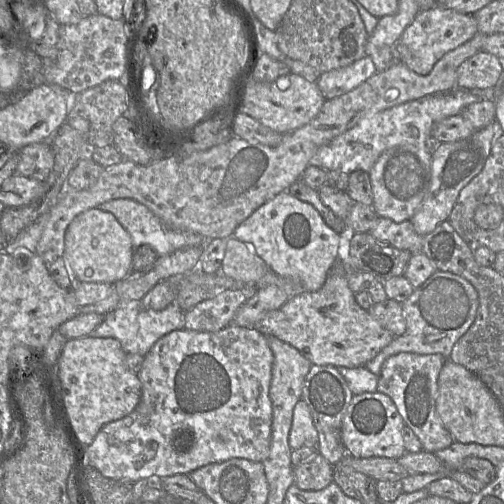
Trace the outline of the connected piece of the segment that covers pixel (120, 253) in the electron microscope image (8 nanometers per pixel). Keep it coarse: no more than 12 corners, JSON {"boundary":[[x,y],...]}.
{"boundary":[[99,207],[67,228],[75,282],[115,284],[132,271],[127,230]]}

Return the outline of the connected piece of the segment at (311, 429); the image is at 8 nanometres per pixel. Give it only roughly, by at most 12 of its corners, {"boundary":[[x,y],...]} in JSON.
{"boundary":[[299,400],[293,410],[292,450],[317,447],[318,433],[309,407]]}

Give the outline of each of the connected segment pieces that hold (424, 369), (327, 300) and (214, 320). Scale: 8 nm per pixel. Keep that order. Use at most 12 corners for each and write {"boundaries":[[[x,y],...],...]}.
{"boundaries":[[[401,352],[377,392],[426,452],[453,443],[436,411],[442,354]],[[338,260],[324,285],[253,327],[312,365],[364,367],[395,336],[355,301]],[[251,288],[225,290],[185,312],[184,328],[226,328]]]}

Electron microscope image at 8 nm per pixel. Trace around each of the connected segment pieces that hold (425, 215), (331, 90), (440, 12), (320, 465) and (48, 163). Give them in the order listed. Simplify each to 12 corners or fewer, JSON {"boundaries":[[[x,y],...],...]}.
{"boundaries":[[[496,121],[433,142],[429,188],[410,219],[419,235],[448,220],[482,170]],[[371,57],[320,74],[316,84],[326,100],[372,77]],[[420,11],[395,44],[420,75],[478,32],[473,14]],[[316,454],[293,467],[294,484],[318,491],[333,482],[334,466]],[[50,141],[19,151],[16,173],[46,182],[54,166]]]}

